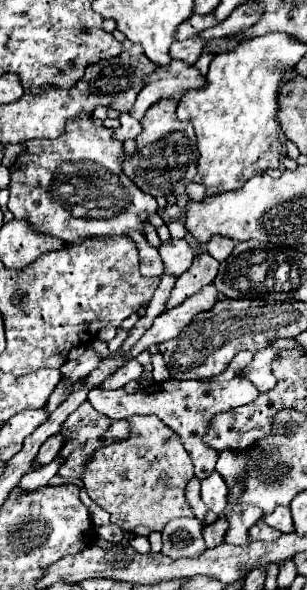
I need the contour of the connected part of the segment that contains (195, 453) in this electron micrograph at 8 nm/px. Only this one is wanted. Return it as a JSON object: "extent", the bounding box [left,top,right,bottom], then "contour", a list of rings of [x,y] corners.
{"extent":[88,378,258,480],"contour":[[[232,378],[228,382],[198,382],[198,380],[166,380],[160,384],[152,384],[148,388],[138,390],[136,394],[126,394],[122,388],[120,390],[100,390],[94,388],[88,394],[88,402],[98,410],[100,414],[122,420],[130,418],[134,414],[154,414],[158,416],[166,426],[176,430],[176,434],[182,438],[186,452],[192,458],[194,464],[194,476],[198,480],[204,480],[210,472],[214,472],[218,454],[214,450],[206,450],[202,446],[202,434],[206,434],[206,422],[214,418],[214,414],[220,414],[222,410],[232,410],[242,404],[250,404],[254,398],[258,398],[258,390],[242,380],[242,378]]]}

